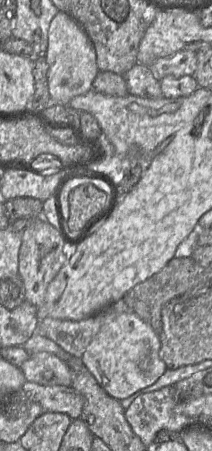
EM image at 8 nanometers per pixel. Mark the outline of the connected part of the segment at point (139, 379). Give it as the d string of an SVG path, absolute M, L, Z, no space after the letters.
M134 312L109 314L108 320L86 347L81 363L94 377L98 385L112 398L123 400L154 384L168 369L160 358L161 341L159 335Z

